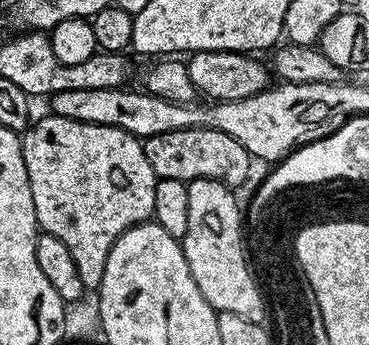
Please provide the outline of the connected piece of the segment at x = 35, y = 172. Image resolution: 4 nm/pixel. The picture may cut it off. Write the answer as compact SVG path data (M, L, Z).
M45 115L38 121L22 137L30 191L34 195L37 226L43 232L54 235L54 239L62 239L62 243L66 243L75 265L78 266L78 275L82 275L85 290L99 290L102 275L106 271L106 259L114 243L127 229L142 225L152 217L154 187L158 180L156 172L154 167L150 167L150 159L146 159L141 138L131 137L118 127L78 123L74 119L51 115Z

